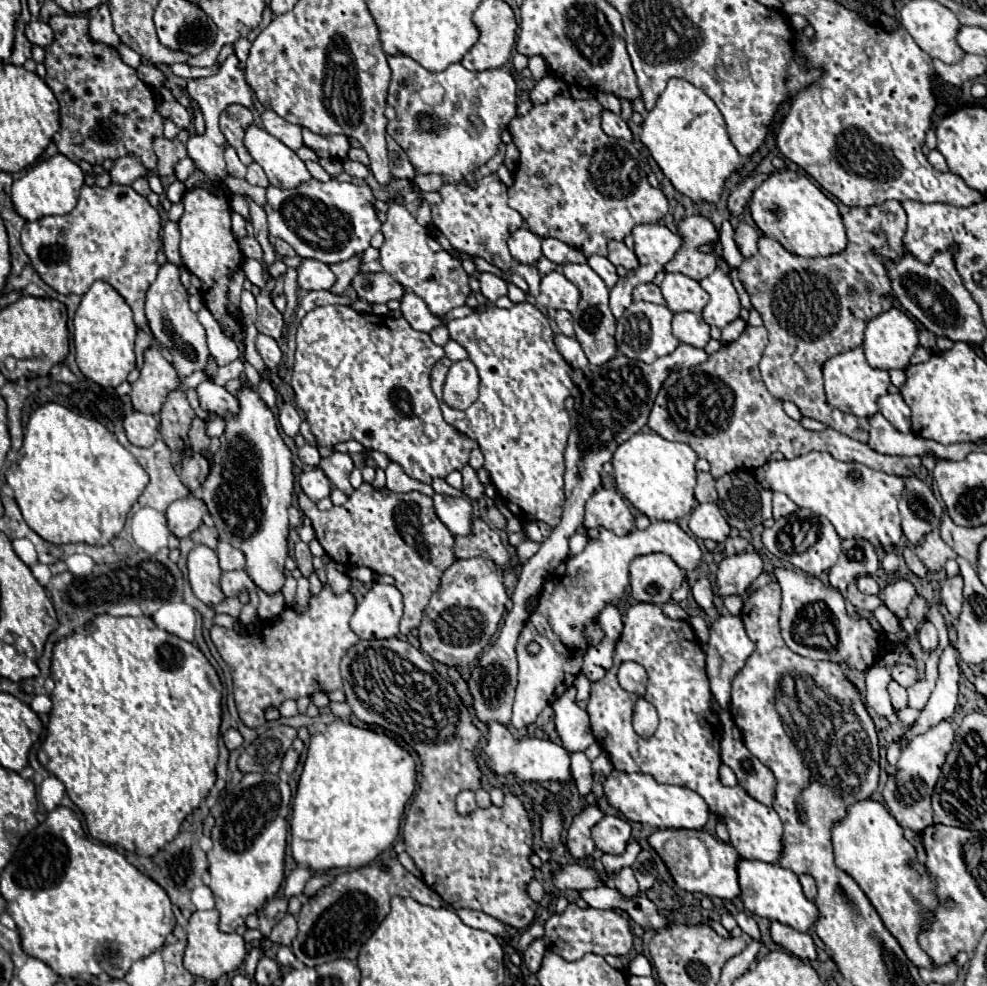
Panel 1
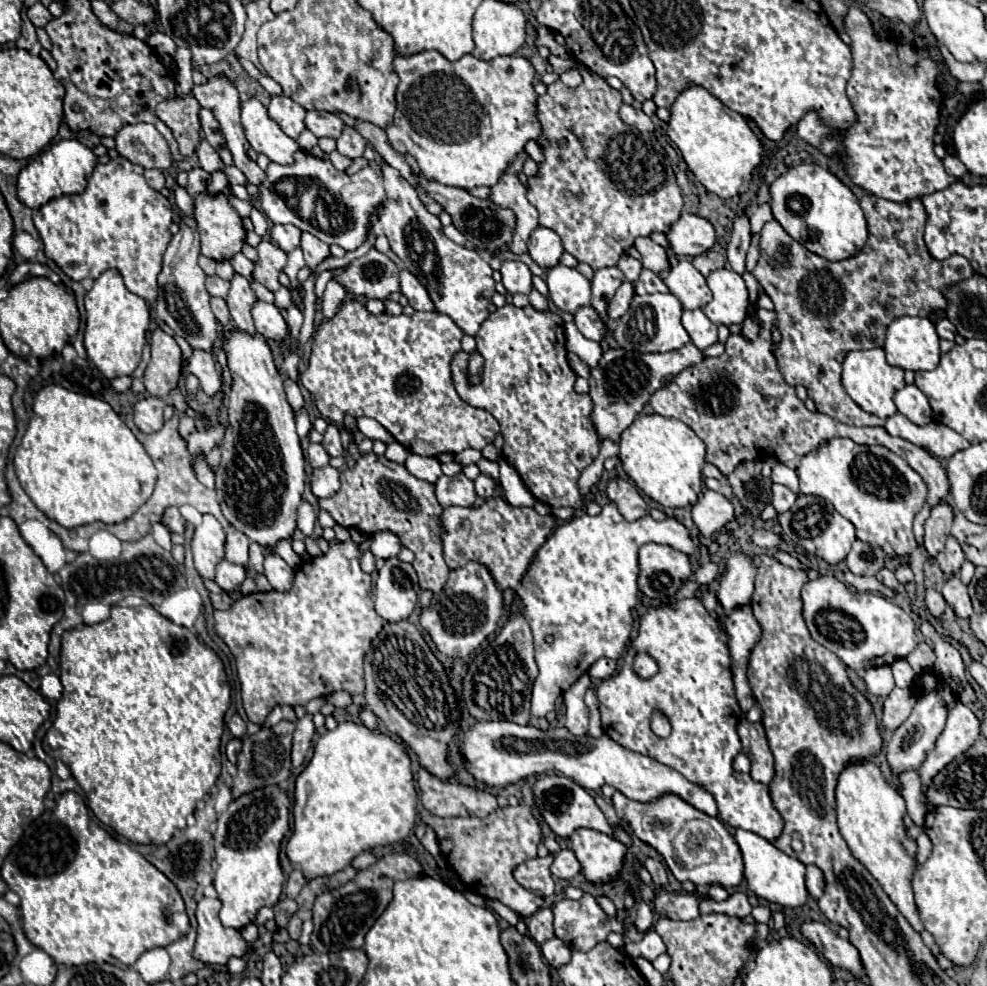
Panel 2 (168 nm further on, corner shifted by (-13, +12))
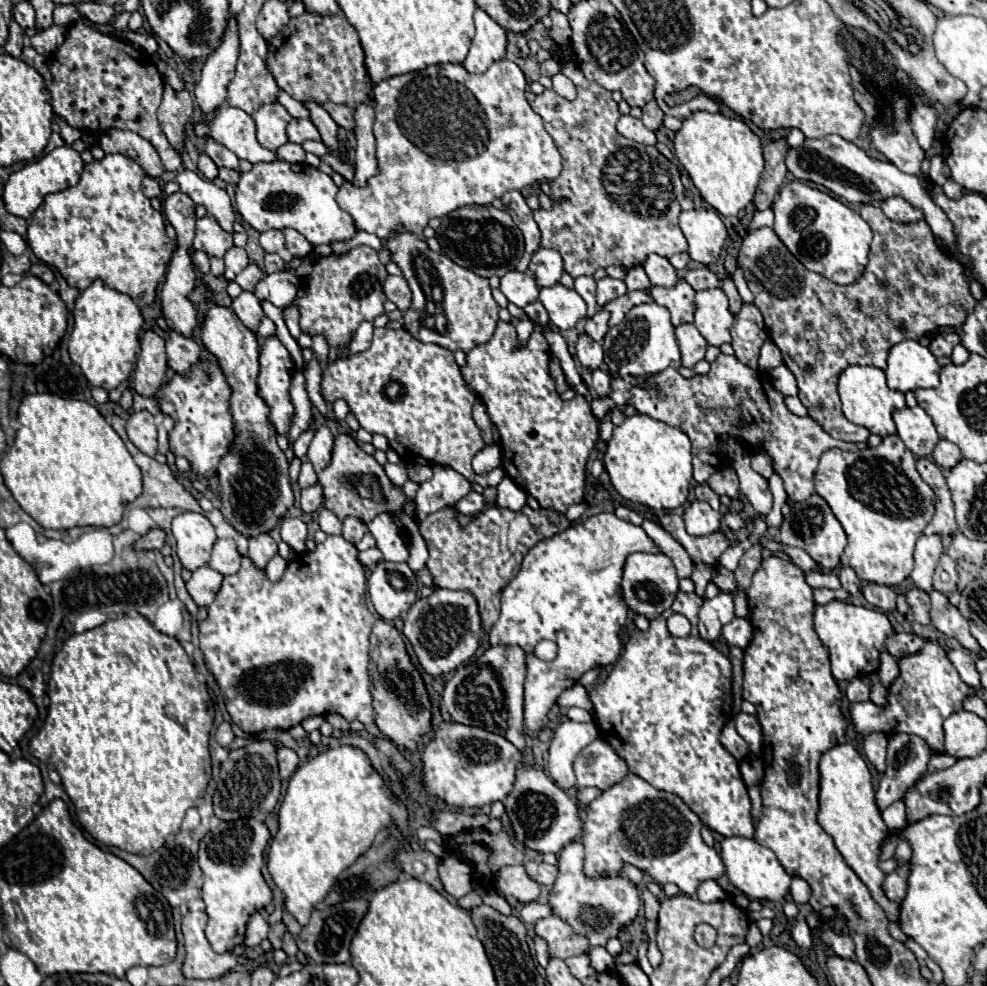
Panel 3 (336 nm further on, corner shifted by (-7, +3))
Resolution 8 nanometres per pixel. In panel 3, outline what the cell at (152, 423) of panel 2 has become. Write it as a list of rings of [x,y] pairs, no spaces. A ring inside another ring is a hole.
[[[146,410],[134,412],[126,424],[126,432],[130,442],[144,454],[154,456],[158,452],[156,444],[156,422],[154,416]]]

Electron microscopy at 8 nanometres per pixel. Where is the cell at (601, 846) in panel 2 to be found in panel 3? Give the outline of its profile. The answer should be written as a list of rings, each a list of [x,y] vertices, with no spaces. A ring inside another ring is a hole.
[[[570,842],[558,854],[558,876],[552,884],[548,904],[560,920],[564,920],[578,936],[588,938],[588,950],[596,946],[606,946],[610,938],[620,936],[636,918],[640,908],[640,898],[636,886],[626,878],[600,878],[590,880],[582,874],[582,858],[584,846],[580,842]]]

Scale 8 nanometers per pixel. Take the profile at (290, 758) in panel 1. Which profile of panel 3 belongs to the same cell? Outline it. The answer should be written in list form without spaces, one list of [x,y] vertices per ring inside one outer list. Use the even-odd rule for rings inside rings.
[[[282,746],[278,750],[278,766],[280,766],[282,780],[288,780],[296,772],[296,768],[298,768],[298,756],[296,756],[296,752],[286,748],[286,746]]]

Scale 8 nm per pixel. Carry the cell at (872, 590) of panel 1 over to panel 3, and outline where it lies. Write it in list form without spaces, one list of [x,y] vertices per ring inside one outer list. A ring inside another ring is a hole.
[[[870,582],[870,584],[866,584],[862,588],[862,594],[872,606],[876,606],[876,608],[880,608],[884,612],[894,612],[896,610],[896,592],[892,588],[888,588],[888,586]]]

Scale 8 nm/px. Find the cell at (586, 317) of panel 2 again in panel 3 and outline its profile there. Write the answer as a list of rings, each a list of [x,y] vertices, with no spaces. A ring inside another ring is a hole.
[[[582,334],[578,338],[576,350],[578,350],[578,360],[580,360],[582,366],[596,370],[602,364],[602,354],[600,354],[602,346],[598,342],[592,342],[592,338],[588,338],[588,336]]]

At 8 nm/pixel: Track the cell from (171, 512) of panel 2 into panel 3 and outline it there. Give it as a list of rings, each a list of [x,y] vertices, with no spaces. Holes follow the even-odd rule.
[[[152,528],[148,534],[140,536],[134,542],[134,550],[160,550],[164,546],[166,534],[160,528]]]

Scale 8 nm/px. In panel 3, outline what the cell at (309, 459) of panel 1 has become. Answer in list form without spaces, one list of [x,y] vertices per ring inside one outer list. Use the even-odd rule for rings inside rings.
[[[304,462],[302,468],[300,468],[300,476],[298,476],[298,484],[300,484],[300,488],[314,486],[316,482],[318,482],[318,478],[316,478],[316,472],[312,470],[312,464],[310,464],[310,462]]]

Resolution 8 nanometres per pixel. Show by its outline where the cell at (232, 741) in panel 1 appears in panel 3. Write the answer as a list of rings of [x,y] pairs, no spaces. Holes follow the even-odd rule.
[[[222,722],[218,728],[216,728],[216,734],[214,734],[216,742],[222,746],[222,748],[228,748],[234,740],[234,734],[232,734],[232,728],[228,722]]]

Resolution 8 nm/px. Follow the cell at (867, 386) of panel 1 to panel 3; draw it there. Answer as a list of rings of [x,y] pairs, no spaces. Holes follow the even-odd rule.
[[[848,366],[840,374],[838,394],[842,400],[842,412],[850,422],[864,426],[866,430],[870,430],[872,434],[878,434],[882,438],[896,434],[892,412],[906,408],[906,402],[904,402],[904,394],[888,388],[886,376],[880,368],[876,368],[876,366]]]

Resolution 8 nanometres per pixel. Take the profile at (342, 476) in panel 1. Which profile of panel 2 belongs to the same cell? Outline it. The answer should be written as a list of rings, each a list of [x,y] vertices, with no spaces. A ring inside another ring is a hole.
[[[330,423],[328,429],[324,431],[322,445],[324,445],[324,449],[328,451],[330,457],[342,457],[344,455],[344,445],[342,445],[342,439],[340,439],[340,431],[334,423]]]

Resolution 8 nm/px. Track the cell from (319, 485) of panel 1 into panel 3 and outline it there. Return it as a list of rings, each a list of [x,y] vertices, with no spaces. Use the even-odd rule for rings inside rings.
[[[320,484],[304,488],[302,490],[302,498],[300,498],[302,512],[306,512],[306,514],[318,512],[322,508],[322,498],[324,498],[324,494],[322,494],[322,486]]]

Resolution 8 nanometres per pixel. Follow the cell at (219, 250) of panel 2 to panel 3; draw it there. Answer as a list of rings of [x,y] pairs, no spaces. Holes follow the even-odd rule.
[[[204,216],[196,222],[196,250],[204,250],[208,256],[224,256],[232,246],[232,234],[224,232],[212,216]]]

